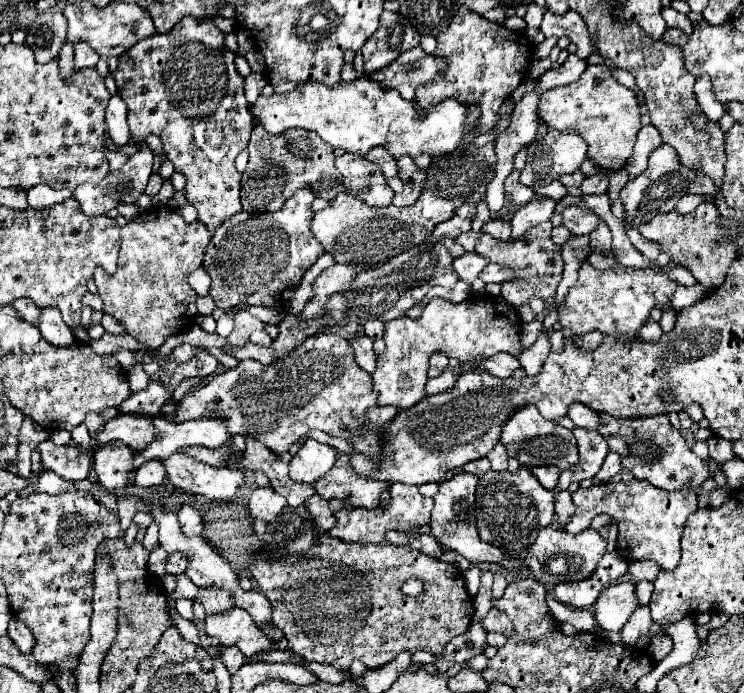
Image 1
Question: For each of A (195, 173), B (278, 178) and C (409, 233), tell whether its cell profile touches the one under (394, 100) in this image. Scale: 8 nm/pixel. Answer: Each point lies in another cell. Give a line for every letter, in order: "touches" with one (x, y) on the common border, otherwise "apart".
A: touches (252, 115)
B: touches (297, 127)
C: touches (453, 152)

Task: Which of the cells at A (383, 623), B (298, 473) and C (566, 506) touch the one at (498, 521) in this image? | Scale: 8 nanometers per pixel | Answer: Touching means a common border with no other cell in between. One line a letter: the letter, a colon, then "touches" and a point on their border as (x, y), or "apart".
A: apart
B: apart
C: touches (553, 507)

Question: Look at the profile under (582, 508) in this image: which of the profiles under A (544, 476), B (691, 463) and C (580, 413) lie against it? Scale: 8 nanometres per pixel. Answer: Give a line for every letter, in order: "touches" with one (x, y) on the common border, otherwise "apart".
A: apart
B: touches (663, 489)
C: apart

